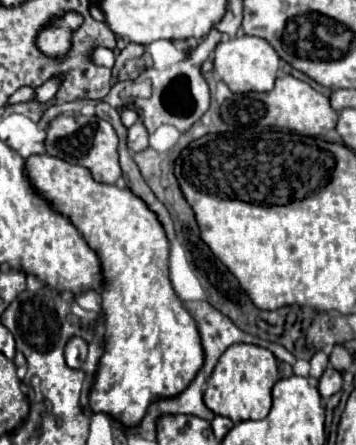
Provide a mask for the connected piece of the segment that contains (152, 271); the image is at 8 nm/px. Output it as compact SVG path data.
M36 154L26 160L26 176L50 208L78 228L102 262L106 344L96 384L90 390L90 410L136 426L150 402L180 394L204 362L196 322L170 286L170 250L164 228L156 214L128 188L100 184L84 166Z

